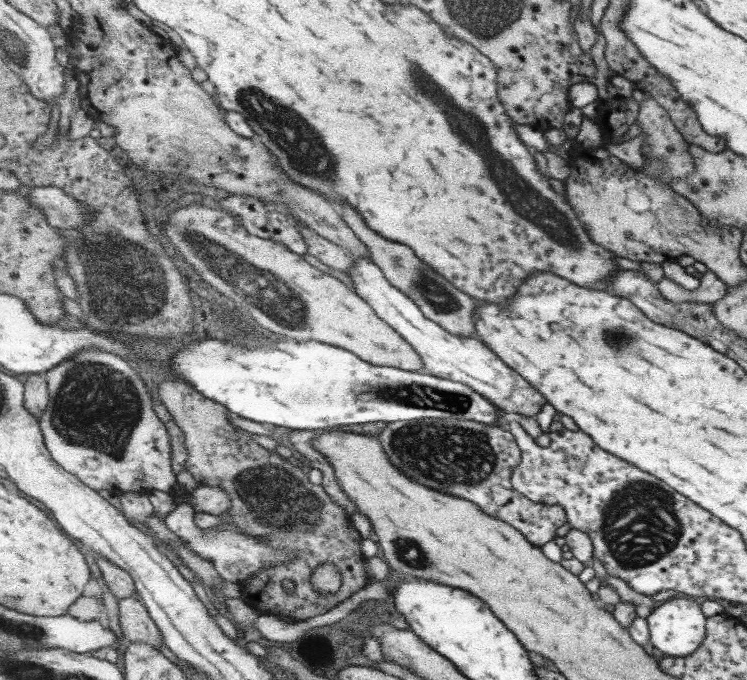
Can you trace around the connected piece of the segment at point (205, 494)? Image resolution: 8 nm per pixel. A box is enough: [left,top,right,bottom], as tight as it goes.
[191,485,232,515]

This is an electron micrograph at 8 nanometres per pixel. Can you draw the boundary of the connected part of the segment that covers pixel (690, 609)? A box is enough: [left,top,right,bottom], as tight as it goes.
[646,597,707,657]

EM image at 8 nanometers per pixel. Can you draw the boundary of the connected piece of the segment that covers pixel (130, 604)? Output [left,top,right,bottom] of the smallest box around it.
[120,598,166,649]

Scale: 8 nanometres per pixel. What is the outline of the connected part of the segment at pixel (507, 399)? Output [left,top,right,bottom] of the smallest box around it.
[349,257,549,416]

